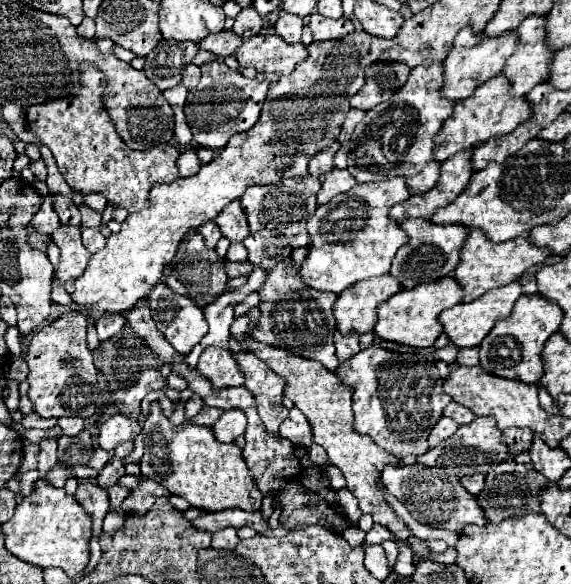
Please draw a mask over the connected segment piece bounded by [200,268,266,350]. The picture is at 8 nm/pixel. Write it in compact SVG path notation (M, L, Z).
M254 268L248 282L242 288L224 292L216 302L212 302L210 306L204 308L204 316L206 316L210 330L200 342L202 348L220 346L220 348L230 350L228 340L230 340L230 324L234 322L234 306L238 304L238 300L246 298L250 292L256 292L260 282L264 282L264 280L266 280L266 272L260 268Z

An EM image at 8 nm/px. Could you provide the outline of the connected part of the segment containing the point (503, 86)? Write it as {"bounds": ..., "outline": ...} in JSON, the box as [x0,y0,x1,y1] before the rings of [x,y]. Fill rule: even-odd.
{"bounds":[436,74,532,148],"outline":[[[500,74],[492,80],[484,82],[474,90],[474,94],[454,106],[454,112],[448,120],[444,120],[440,132],[436,134],[436,144],[462,144],[464,148],[472,148],[476,144],[482,144],[494,136],[502,136],[512,132],[520,122],[528,120],[532,116],[532,108],[526,102],[526,98],[510,96],[510,84]]]}

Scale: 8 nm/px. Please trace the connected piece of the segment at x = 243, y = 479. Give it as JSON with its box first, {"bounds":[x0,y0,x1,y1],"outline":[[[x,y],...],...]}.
{"bounds":[140,402,264,512],"outline":[[[158,402],[152,404],[150,416],[144,422],[144,456],[140,460],[140,470],[146,478],[162,484],[170,494],[182,496],[192,508],[204,512],[228,508],[256,512],[262,508],[264,496],[242,458],[242,450],[236,444],[218,442],[206,426],[188,422],[172,426],[160,412]]]}

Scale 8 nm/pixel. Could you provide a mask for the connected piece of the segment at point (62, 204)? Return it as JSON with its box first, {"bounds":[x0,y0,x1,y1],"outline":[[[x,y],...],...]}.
{"bounds":[54,194,80,226],"outline":[[[54,194],[54,210],[60,216],[62,224],[80,226],[80,210],[70,198],[66,198],[62,194]]]}

